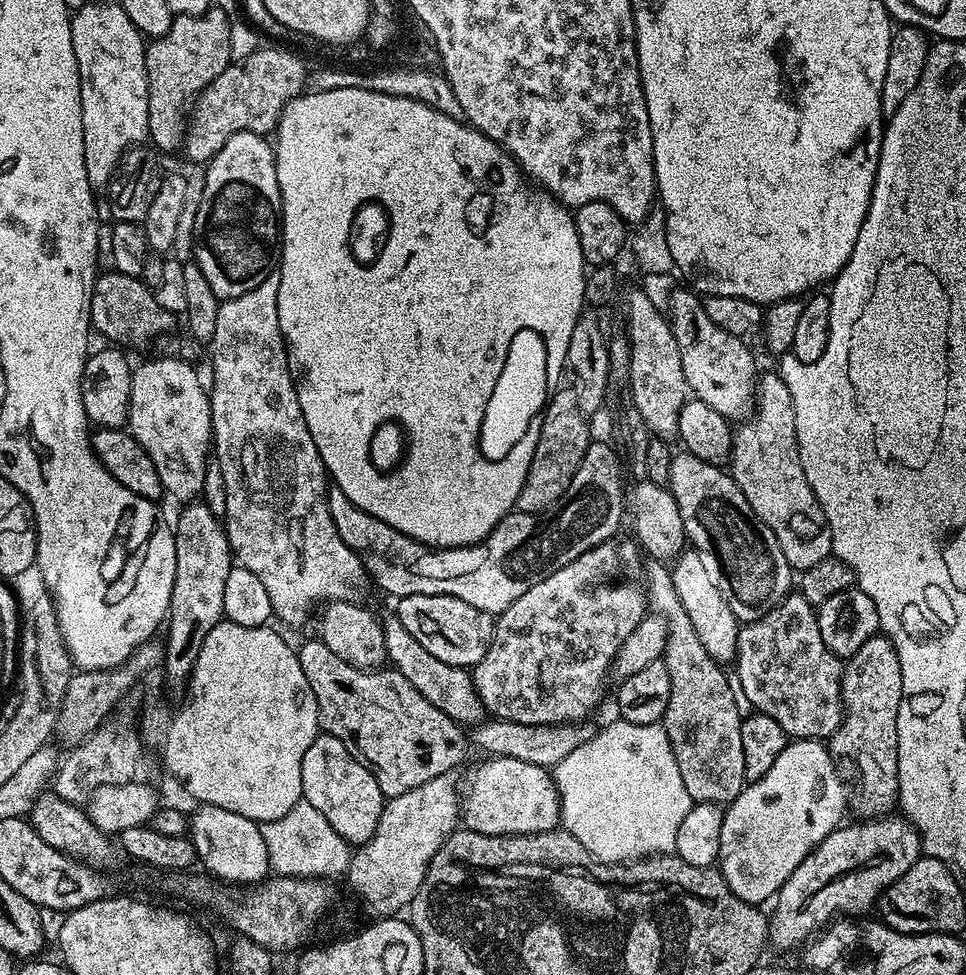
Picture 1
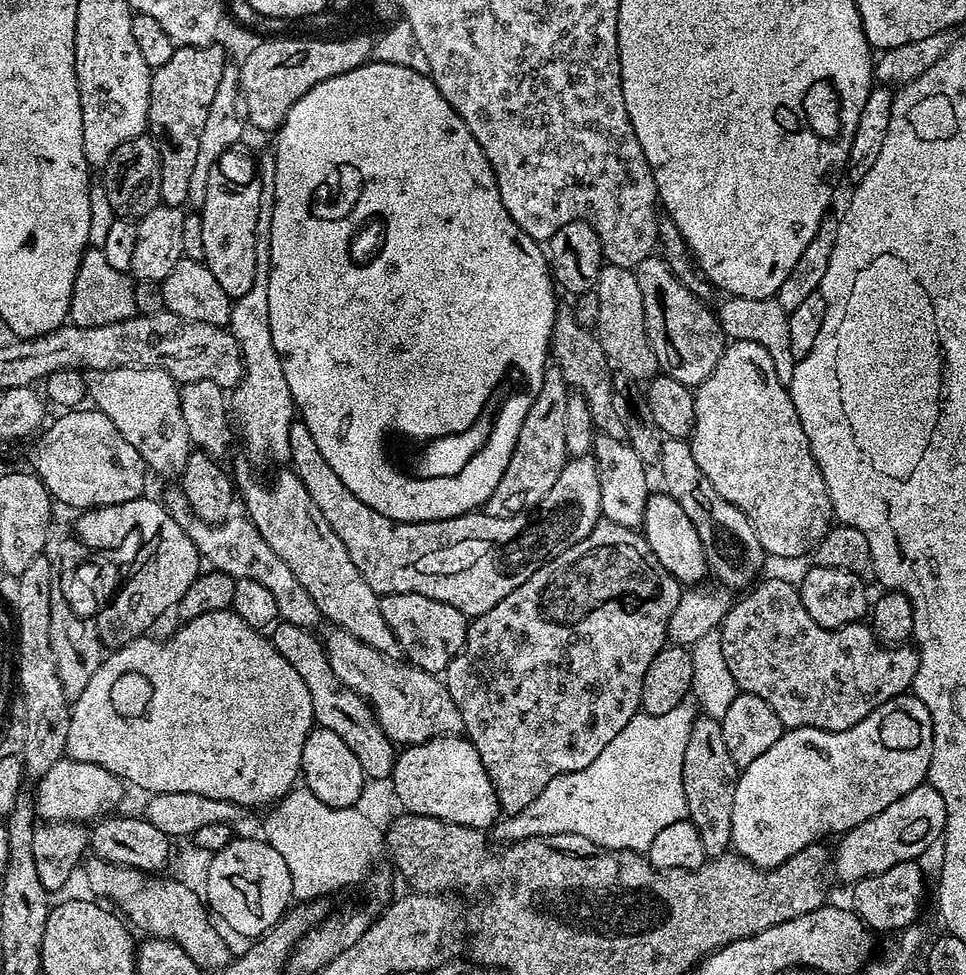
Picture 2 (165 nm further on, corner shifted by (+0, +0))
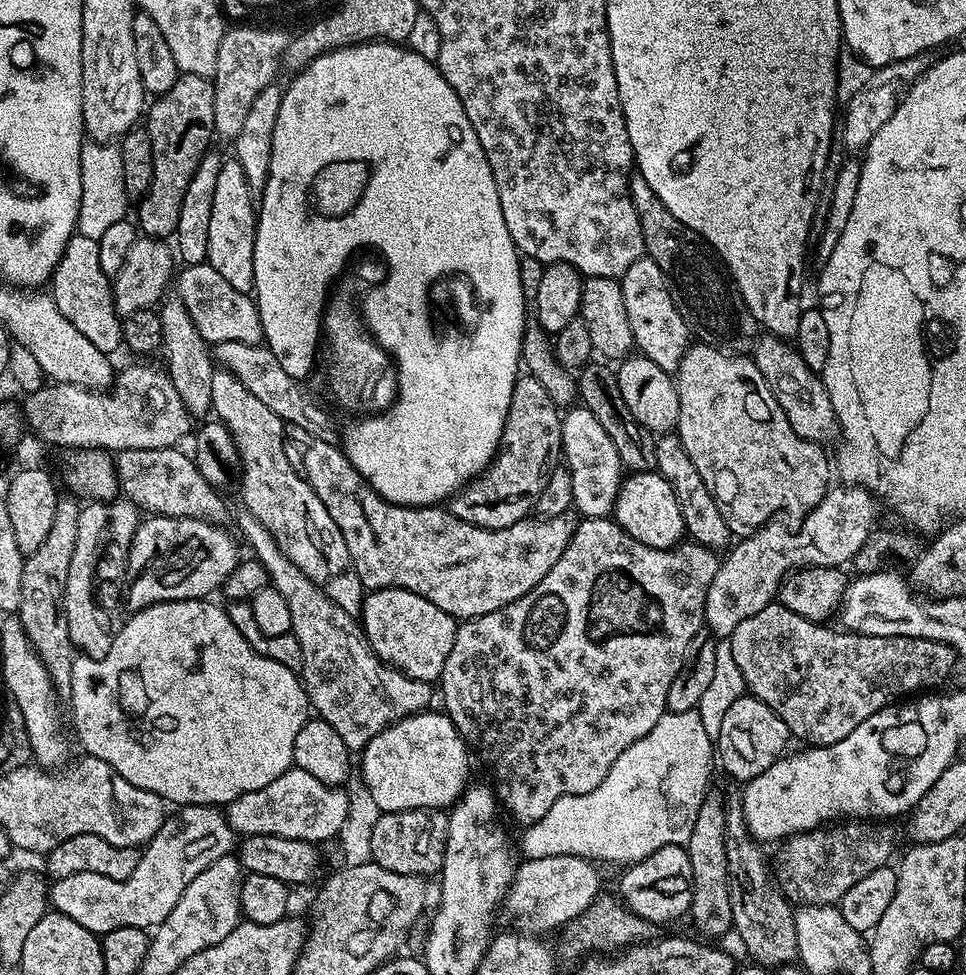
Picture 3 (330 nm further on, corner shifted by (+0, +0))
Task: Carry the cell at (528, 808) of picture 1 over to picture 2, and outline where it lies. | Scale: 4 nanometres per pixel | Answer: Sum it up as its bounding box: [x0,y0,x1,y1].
[390,735,502,830]

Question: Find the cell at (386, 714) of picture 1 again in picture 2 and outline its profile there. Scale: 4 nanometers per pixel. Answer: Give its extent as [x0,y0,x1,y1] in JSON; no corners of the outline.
[270,622,394,779]

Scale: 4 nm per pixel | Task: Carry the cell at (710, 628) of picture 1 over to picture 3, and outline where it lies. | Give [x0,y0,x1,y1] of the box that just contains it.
[614,471,686,548]

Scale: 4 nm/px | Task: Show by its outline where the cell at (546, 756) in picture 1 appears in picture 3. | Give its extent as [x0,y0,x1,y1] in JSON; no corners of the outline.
[236,509,431,752]

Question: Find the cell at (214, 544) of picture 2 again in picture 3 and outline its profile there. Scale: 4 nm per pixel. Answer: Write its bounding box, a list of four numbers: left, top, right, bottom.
[115,447,228,525]

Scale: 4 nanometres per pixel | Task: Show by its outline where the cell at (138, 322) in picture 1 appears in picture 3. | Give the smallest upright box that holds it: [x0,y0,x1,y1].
[50,234,122,354]

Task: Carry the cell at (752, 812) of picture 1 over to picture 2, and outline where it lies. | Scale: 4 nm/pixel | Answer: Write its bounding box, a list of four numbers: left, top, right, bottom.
[732,694,933,869]

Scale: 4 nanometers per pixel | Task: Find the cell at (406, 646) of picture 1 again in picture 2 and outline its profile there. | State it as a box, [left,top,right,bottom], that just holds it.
[234,464,401,658]

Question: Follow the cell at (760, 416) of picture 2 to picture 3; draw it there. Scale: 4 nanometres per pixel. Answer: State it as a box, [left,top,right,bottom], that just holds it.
[674,342,830,538]

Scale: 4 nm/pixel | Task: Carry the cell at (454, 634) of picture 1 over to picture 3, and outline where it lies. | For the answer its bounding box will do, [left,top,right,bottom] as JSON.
[362,588,458,682]

